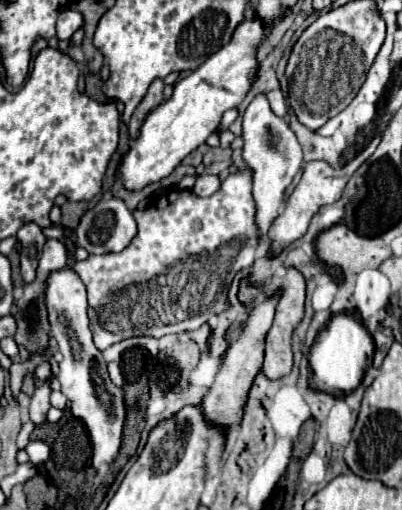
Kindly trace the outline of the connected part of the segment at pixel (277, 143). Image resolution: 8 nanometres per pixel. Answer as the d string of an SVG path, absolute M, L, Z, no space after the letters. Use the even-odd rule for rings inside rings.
M260 93L252 99L252 103L244 111L242 121L242 137L244 149L242 157L246 165L254 171L254 201L256 201L256 223L260 229L260 237L266 239L272 221L280 215L280 205L284 199L284 189L290 185L294 173L302 167L302 147L294 137L292 129L282 117L276 117L268 105L266 93Z

